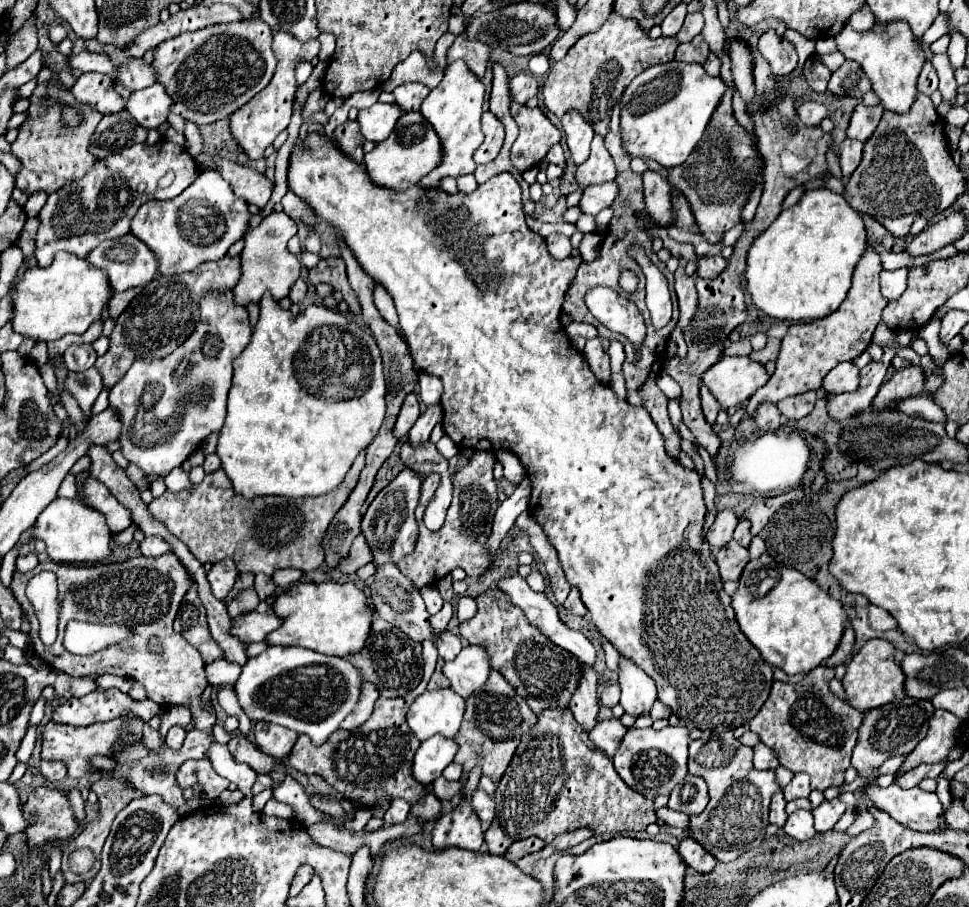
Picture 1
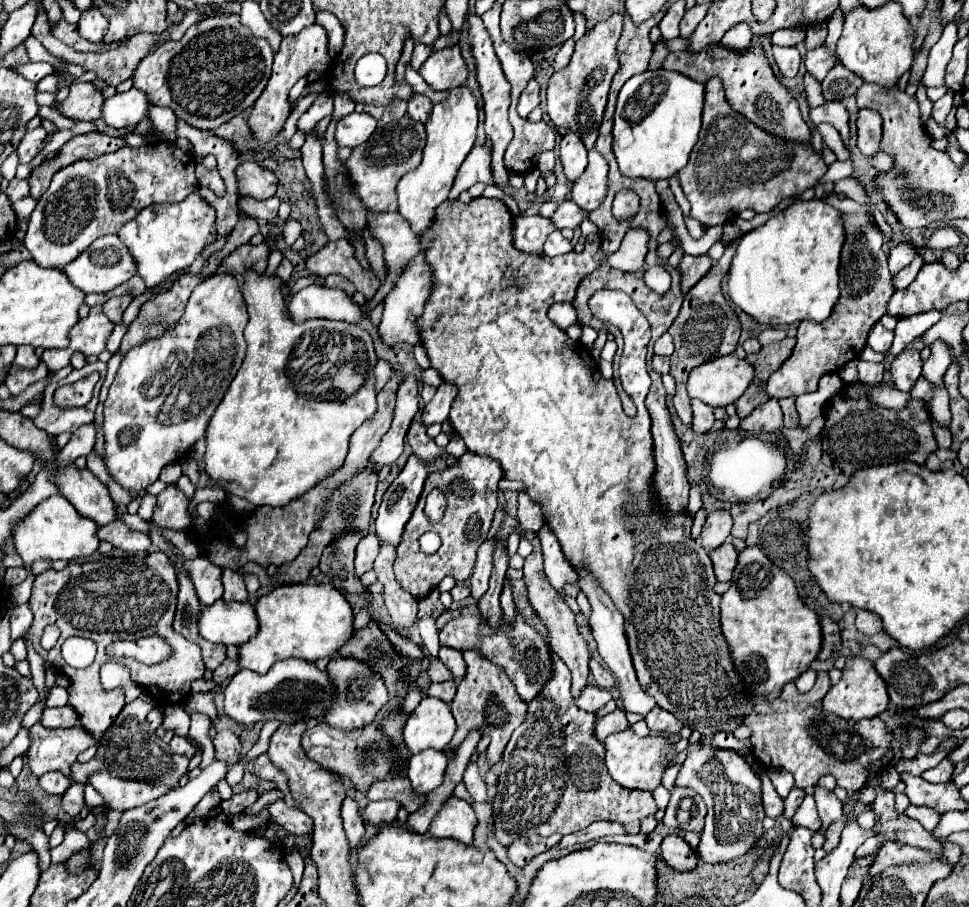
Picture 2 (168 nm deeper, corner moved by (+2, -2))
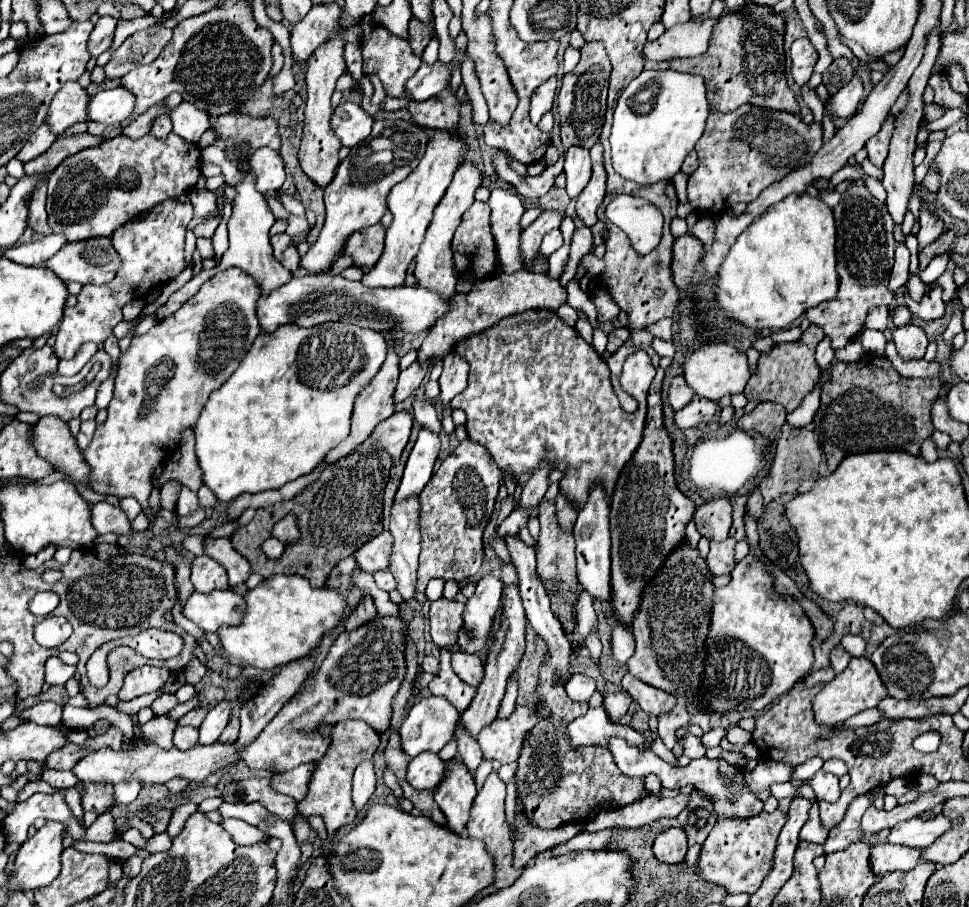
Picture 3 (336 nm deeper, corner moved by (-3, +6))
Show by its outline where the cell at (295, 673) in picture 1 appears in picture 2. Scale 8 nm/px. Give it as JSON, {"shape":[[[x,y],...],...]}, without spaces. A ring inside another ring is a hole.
{"shape":[[[300,658],[278,660],[266,674],[256,674],[248,668],[242,668],[234,674],[230,684],[224,690],[226,714],[244,726],[254,726],[254,722],[278,720],[282,724],[296,722],[322,722],[334,704],[334,684],[326,670],[316,668],[314,662]]]}

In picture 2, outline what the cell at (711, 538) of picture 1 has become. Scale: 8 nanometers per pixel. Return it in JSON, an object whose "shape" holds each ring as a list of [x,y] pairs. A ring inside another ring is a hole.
{"shape":[[[716,510],[708,514],[708,520],[700,534],[700,544],[706,552],[716,550],[720,544],[724,544],[730,538],[732,530],[732,516],[726,510]]]}

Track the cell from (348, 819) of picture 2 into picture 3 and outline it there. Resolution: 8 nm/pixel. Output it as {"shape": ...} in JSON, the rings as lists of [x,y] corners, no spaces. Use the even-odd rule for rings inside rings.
{"shape":[[[365,760],[355,768],[355,776],[353,776],[353,802],[357,810],[361,810],[367,804],[373,790],[375,790],[373,760]]]}

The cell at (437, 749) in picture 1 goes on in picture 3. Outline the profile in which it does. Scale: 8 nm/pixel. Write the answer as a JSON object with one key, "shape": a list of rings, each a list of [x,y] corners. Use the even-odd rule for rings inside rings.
{"shape":[[[423,752],[409,762],[407,782],[417,790],[431,790],[443,778],[443,770],[445,762],[437,754]]]}

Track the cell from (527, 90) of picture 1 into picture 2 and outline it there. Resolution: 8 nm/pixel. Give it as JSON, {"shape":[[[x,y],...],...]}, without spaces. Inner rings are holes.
{"shape":[[[532,78],[532,80],[528,82],[528,86],[524,88],[524,92],[520,94],[518,114],[520,114],[522,118],[526,118],[526,116],[532,112],[532,108],[536,108],[538,104],[540,104],[540,86],[538,86],[538,82]]]}

